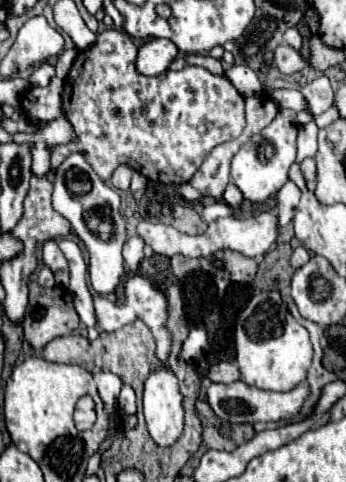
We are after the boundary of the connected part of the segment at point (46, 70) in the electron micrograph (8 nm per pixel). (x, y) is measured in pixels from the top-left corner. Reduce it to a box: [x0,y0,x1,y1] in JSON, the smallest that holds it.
[29,64,55,86]

